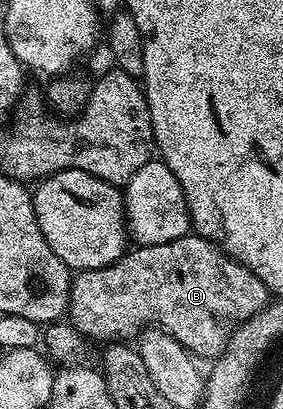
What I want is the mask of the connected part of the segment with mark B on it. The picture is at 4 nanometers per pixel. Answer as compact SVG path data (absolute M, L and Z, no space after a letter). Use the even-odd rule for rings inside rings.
M190 232L168 243L136 245L105 268L78 271L71 279L66 317L84 339L100 338L103 344L134 339L140 330L150 326L162 328L197 356L200 353L215 354L220 350L232 322L259 309L263 298L263 287L247 274L246 268L237 259L230 258L220 246L215 246L207 238Z

